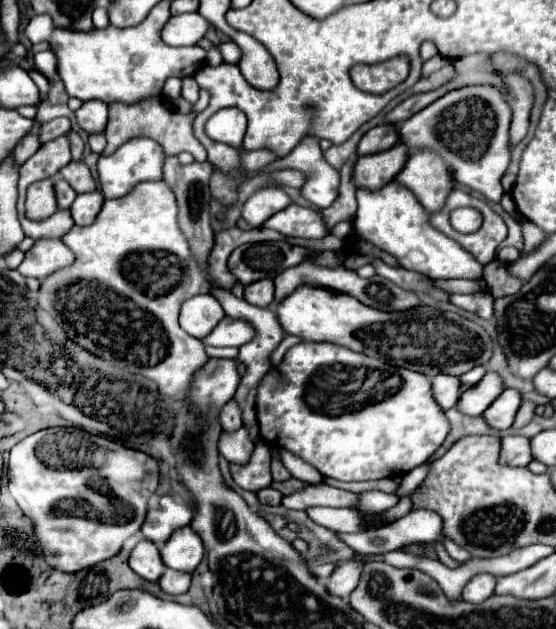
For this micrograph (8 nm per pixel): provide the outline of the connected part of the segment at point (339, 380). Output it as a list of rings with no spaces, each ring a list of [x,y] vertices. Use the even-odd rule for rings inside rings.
[[[308,341],[292,347],[284,361],[262,379],[256,397],[256,419],[264,441],[292,451],[324,477],[338,481],[370,481],[408,473],[426,463],[450,431],[446,413],[432,395],[430,377],[404,367],[392,367],[348,347]]]

